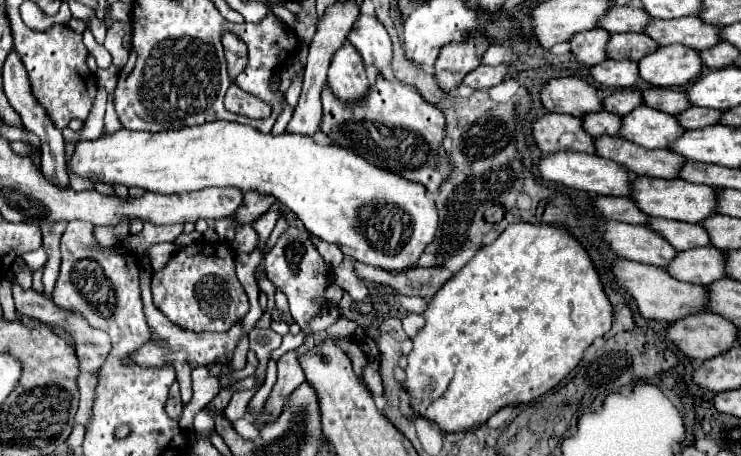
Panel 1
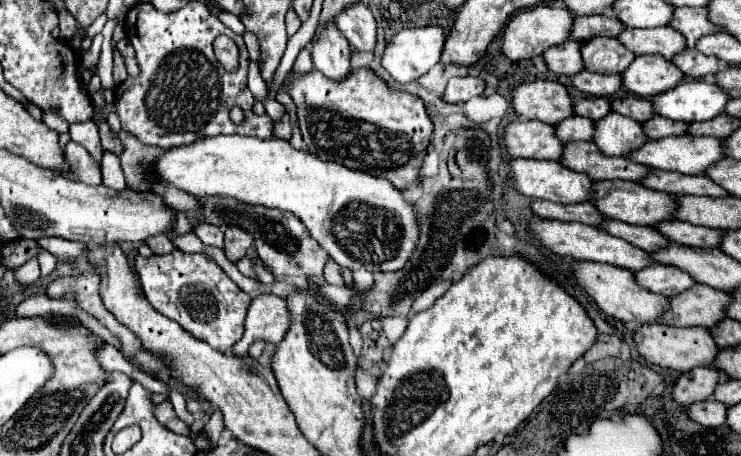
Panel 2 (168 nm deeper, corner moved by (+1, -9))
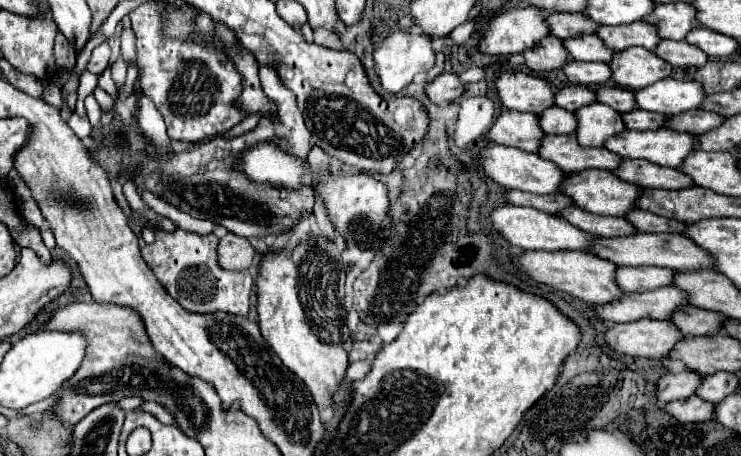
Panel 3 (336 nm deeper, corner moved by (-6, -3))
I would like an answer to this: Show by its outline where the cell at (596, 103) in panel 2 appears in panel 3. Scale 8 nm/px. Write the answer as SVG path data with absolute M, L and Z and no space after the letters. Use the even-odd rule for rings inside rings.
M570 85L556 93L556 105L568 111L574 111L574 109L580 109L582 105L592 105L592 103L596 103L596 93L588 87Z

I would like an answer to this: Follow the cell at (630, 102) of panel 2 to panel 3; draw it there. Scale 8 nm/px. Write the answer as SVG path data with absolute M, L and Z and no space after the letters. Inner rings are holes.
M602 85L596 91L596 99L604 105L610 105L618 113L628 113L628 111L634 111L638 107L638 105L634 105L634 93L628 89L622 89L622 87Z

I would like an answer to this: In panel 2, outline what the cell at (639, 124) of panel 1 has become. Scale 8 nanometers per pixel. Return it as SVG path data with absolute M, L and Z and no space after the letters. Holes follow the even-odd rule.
M609 113L603 119L595 121L593 143L605 155L629 155L645 141L649 139L643 135L641 123L633 119Z

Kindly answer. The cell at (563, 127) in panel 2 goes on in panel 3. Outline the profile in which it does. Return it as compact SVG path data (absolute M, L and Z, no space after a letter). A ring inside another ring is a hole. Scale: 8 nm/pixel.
M550 107L540 115L540 127L544 133L574 133L576 117L574 113L558 107Z

